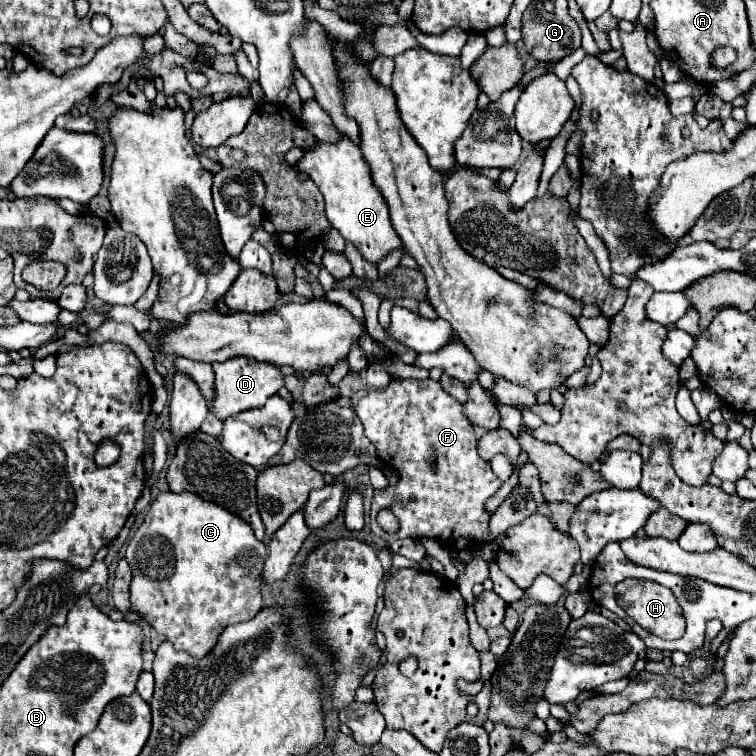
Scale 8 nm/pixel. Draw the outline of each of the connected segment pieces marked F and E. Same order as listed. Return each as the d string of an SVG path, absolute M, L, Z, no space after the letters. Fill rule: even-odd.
M430 377L424 381L392 379L386 389L368 391L368 395L358 401L356 415L366 429L366 437L376 447L378 457L400 475L398 485L374 491L372 495L370 527L374 537L388 545L396 539L426 537L440 543L444 541L450 549L456 549L458 537L466 537L470 541L466 547L469 551L472 543L478 545L490 540L486 501L498 493L502 481L494 475L490 463L476 453L478 441L472 423L464 417L464 405L448 395L440 381ZM388 505L400 521L398 533L386 533L376 523L378 511Z
M342 139L338 143L318 143L312 149L304 151L304 157L298 163L298 169L308 173L310 179L318 185L326 201L326 217L340 235L352 243L366 261L380 263L392 249L402 247L402 239L394 231L388 215L388 205L372 183L370 169L364 163L360 149L350 141Z

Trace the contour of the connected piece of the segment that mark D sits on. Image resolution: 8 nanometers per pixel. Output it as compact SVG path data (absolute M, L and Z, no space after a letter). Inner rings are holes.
M234 357L224 363L216 363L212 367L216 371L216 379L214 379L214 397L208 403L208 407L210 407L210 413L216 415L220 421L226 421L228 417L232 417L244 409L262 407L266 403L266 399L272 397L284 385L280 369L276 365L258 363L248 357Z

